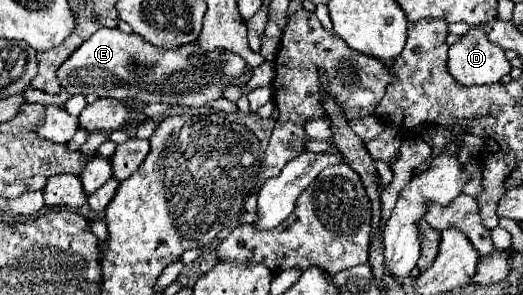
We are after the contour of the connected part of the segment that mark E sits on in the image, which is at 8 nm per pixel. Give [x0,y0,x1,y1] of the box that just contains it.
[58,28,246,108]

